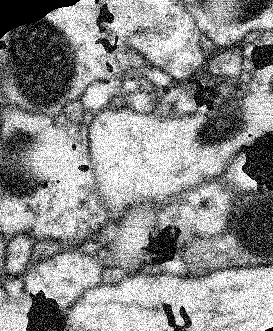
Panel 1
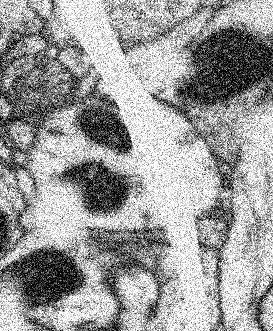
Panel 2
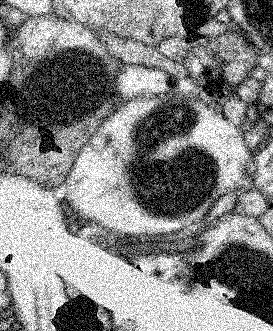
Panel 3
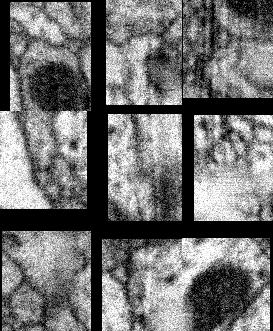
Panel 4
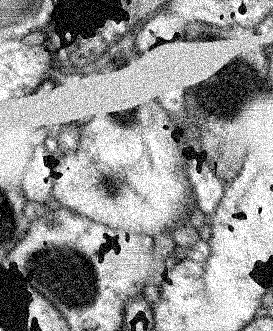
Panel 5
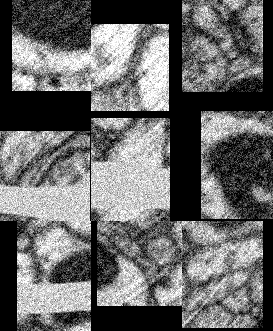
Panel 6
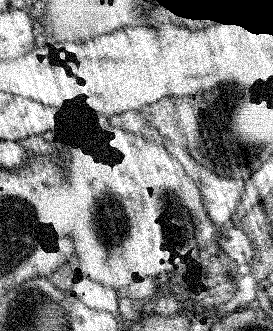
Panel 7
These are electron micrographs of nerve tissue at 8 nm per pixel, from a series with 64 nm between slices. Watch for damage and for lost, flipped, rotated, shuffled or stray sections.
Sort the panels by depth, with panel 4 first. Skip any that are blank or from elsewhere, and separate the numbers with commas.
4, 1, 5, 7, 2, 3, 6

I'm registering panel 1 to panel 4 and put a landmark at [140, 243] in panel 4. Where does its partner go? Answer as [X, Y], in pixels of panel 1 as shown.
[113, 217]

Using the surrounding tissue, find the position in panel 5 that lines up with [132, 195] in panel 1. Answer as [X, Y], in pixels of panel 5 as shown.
[145, 198]

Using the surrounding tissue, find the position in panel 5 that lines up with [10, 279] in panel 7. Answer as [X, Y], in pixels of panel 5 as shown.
[19, 254]

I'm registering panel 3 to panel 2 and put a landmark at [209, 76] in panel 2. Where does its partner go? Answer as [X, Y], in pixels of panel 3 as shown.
[76, 92]

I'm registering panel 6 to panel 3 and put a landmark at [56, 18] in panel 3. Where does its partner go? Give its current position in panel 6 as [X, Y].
[41, 73]

